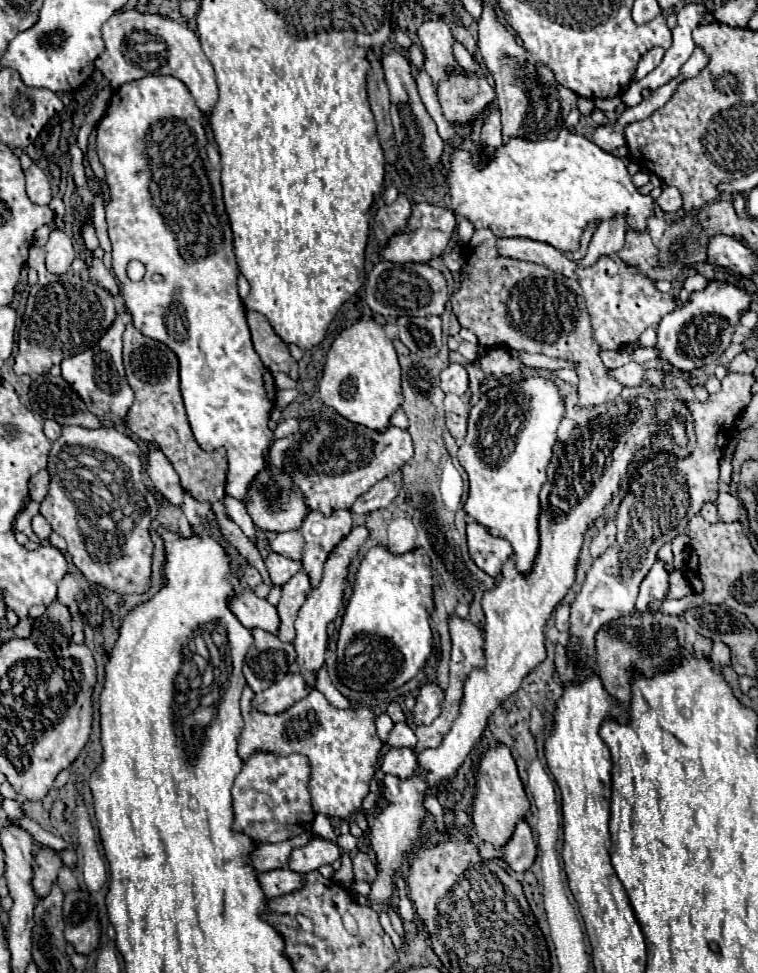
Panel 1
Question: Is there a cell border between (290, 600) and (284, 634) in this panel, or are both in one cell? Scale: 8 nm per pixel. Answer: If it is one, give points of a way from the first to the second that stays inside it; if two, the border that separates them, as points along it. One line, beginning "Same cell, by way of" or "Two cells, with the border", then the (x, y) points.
Same cell, by way of (286, 616)

